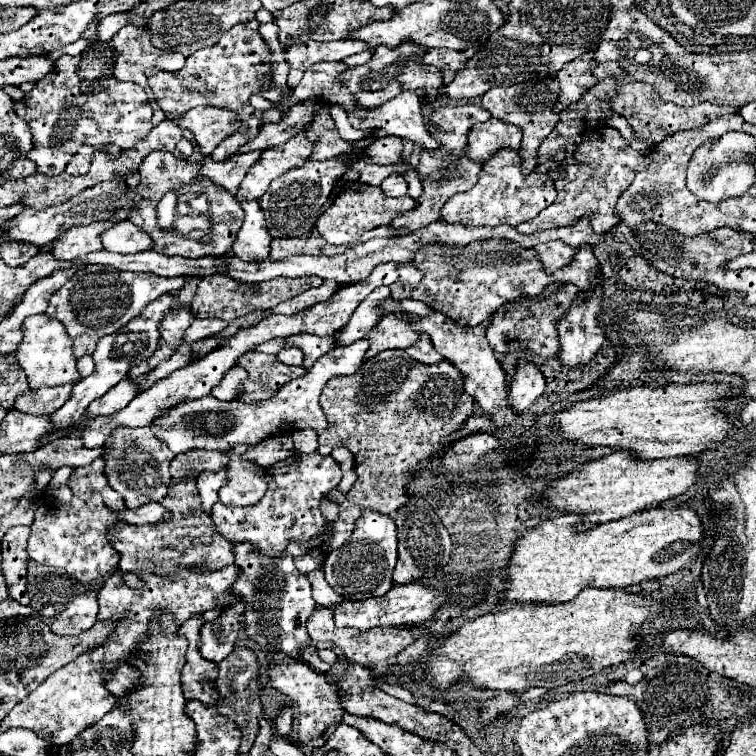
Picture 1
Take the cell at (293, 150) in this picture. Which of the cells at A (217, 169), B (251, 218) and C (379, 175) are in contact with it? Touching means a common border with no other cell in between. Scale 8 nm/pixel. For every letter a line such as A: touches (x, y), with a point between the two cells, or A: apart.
A: touches (247, 171)
B: touches (250, 199)
C: apart

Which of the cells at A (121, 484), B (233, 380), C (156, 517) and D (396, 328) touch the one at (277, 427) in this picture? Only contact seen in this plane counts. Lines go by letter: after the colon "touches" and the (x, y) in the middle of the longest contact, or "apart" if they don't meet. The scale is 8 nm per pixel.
A: touches (161, 441)
B: touches (221, 399)
C: apart
D: touches (368, 348)

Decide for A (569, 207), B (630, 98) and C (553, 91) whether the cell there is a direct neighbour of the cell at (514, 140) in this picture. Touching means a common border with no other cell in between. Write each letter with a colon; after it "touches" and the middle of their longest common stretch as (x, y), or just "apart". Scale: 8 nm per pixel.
A: apart
B: apart
C: touches (514, 125)

